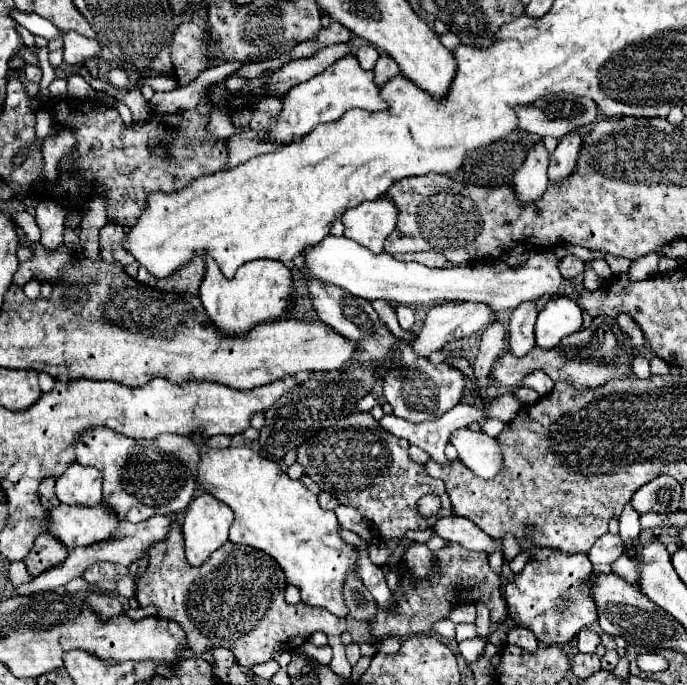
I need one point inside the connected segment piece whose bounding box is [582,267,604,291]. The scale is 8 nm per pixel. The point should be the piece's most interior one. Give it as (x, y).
(591, 283)

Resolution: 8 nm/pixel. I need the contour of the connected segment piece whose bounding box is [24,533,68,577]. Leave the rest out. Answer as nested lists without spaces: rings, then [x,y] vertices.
[[[42,533],[34,541],[34,547],[26,555],[24,563],[28,567],[28,573],[32,577],[36,577],[36,575],[42,575],[44,571],[56,567],[58,563],[62,563],[66,559],[66,555],[68,555],[68,551],[62,547],[62,543],[58,543],[52,535]]]

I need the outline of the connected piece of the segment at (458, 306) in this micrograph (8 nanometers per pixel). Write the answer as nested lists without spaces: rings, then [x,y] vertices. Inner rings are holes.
[[[442,303],[442,305],[434,305],[426,315],[426,321],[424,321],[420,335],[410,339],[408,345],[412,347],[412,351],[418,357],[428,357],[434,351],[442,351],[452,341],[470,337],[470,335],[486,329],[488,323],[490,323],[490,317],[492,317],[492,311],[484,303]]]

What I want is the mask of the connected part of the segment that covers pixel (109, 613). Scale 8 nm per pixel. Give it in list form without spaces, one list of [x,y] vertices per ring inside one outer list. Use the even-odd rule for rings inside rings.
[[[90,593],[88,595],[88,605],[92,607],[92,611],[102,621],[108,621],[112,617],[118,617],[124,611],[122,605],[120,605],[120,601],[114,595],[108,595],[108,593]]]

